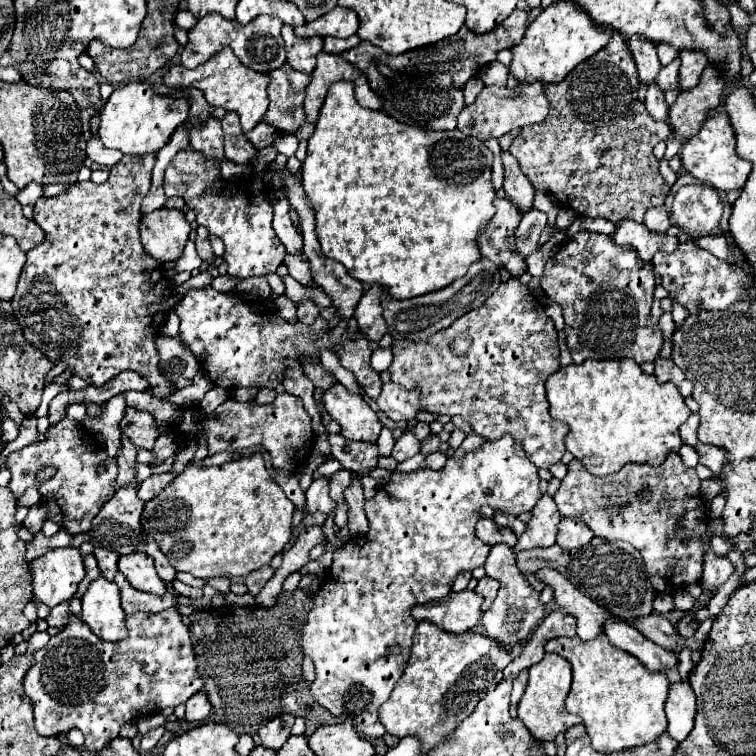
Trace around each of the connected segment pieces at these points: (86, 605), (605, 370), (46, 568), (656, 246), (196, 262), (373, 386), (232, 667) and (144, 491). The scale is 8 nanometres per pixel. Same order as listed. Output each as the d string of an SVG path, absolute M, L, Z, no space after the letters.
M99 576L89 584L87 592L81 598L83 610L81 618L91 626L91 630L109 642L121 640L127 632L125 628L125 612L119 600L119 588L115 582Z
M587 360L585 364L571 364L547 378L547 400L553 418L569 424L571 432L565 438L567 450L583 462L583 466L595 476L607 476L619 472L629 462L659 466L671 452L679 452L683 446L679 438L679 426L689 418L691 410L685 406L683 396L675 384L659 384L655 376L645 374L633 360Z
M55 548L29 564L33 574L33 594L49 608L75 596L85 576L83 556L77 548Z
M621 220L613 232L613 242L619 246L631 244L639 258L645 262L651 262L655 252L673 252L677 248L677 236L651 232L645 228L645 224L639 224L635 220Z
M187 242L187 248L183 252L183 258L175 264L175 272L183 272L183 270L193 272L193 270L197 270L201 266L201 262L203 260L195 252L195 242Z
M359 332L357 340L349 340L349 336L345 334L343 342L345 344L341 348L335 348L341 358L341 366L353 372L355 380L361 384L369 398L377 398L381 392L381 378L369 364L371 350L367 346L367 338Z
M305 590L281 592L273 608L259 606L221 606L211 610L197 610L191 618L191 640L197 656L197 672L205 680L203 690L211 700L211 714L207 720L227 724L237 734L255 736L259 728L279 716L293 714L307 722L307 734L319 726L333 724L333 716L319 708L307 694L309 682L301 674L301 636L295 634L293 624L301 622L311 604Z
M165 472L165 474L153 474L153 476L149 476L147 480L143 480L143 482L139 484L139 492L137 492L139 500L143 500L143 502L151 500L151 498L157 496L157 494L159 494L159 492L161 492L173 478L175 478L173 472Z

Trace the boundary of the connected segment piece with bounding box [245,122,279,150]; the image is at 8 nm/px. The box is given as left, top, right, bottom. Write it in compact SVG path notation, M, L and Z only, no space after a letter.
M257 124L253 130L249 130L247 134L247 140L253 144L253 148L257 148L257 150L261 150L261 148L265 148L265 146L271 146L273 144L273 140L279 136L279 132L275 132L269 124Z

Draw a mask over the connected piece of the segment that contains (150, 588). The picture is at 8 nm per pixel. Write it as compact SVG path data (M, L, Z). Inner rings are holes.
M127 554L119 558L119 572L129 580L129 584L137 590L163 596L167 592L167 586L163 580L159 580L151 556L141 554Z

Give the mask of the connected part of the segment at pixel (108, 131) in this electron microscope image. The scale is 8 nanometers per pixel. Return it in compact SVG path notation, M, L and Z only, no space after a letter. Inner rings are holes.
M131 82L113 90L111 98L101 110L101 124L99 124L99 138L107 148L121 150L129 156L145 156L159 152L173 132L183 124L189 116L189 102L187 100L167 100L153 92L149 84Z

